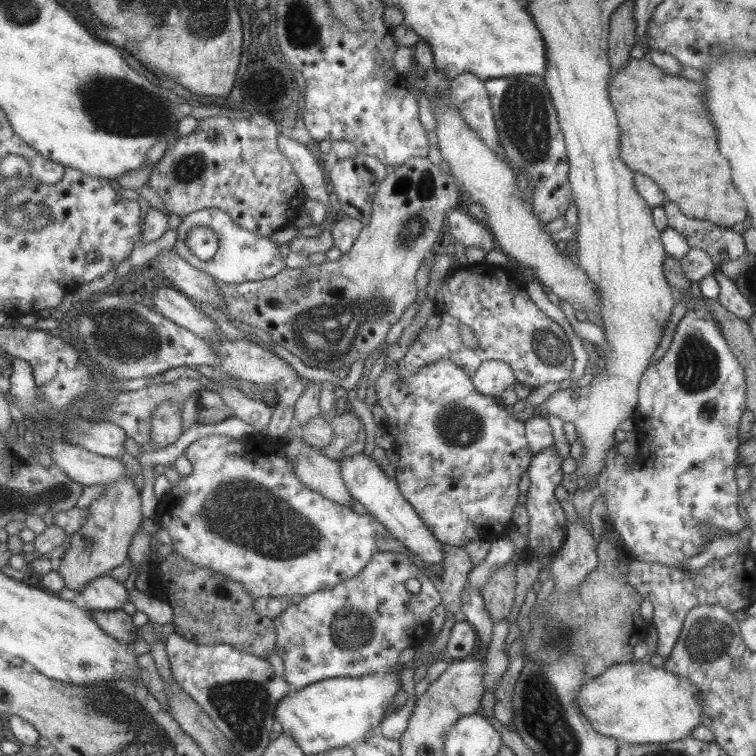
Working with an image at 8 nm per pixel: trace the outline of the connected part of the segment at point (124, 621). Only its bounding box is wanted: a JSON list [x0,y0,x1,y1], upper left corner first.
[88,609,139,644]

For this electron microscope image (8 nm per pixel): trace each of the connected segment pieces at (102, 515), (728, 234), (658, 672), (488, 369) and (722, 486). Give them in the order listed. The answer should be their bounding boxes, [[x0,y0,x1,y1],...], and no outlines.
[[54,472,144,592],[663,201,747,265],[575,660,701,744],[470,360,516,399],[594,302,746,569]]

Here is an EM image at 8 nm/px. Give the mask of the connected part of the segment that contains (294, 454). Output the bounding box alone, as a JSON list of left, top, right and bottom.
[283,438,351,507]

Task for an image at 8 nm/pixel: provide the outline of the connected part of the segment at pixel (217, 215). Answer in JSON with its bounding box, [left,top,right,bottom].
[176,208,285,284]

